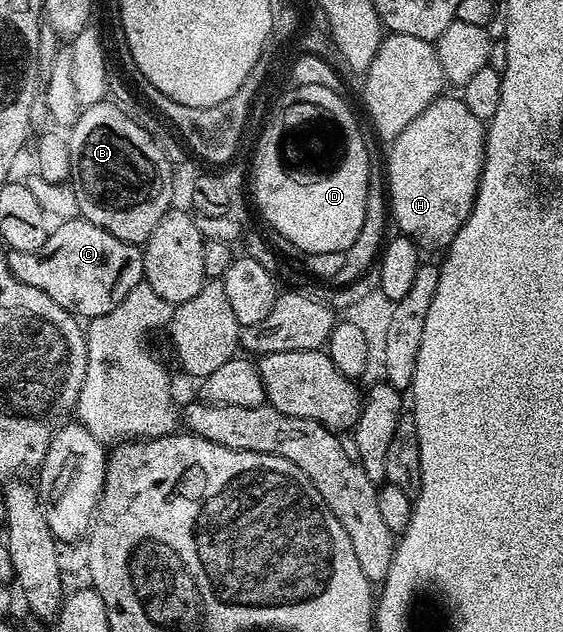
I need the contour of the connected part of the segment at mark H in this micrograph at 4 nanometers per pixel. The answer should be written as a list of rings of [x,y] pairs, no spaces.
[[[443,94],[433,100],[395,138],[388,148],[385,175],[388,177],[388,212],[398,223],[397,231],[418,245],[419,249],[445,250],[464,226],[478,193],[482,167],[486,161],[487,125],[457,95]]]

